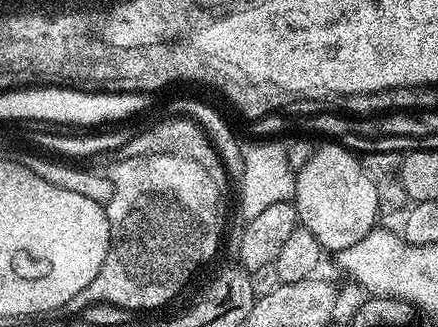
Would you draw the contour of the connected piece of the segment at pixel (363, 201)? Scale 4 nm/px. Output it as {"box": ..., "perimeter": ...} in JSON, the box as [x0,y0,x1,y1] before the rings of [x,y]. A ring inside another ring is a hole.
{"box":[292,144,379,252],"perimeter":[[[341,144],[319,145],[315,149],[308,164],[296,172],[292,201],[298,210],[299,223],[320,240],[326,252],[347,250],[352,244],[360,244],[360,240],[379,225],[376,184],[367,174],[359,155]]]}

